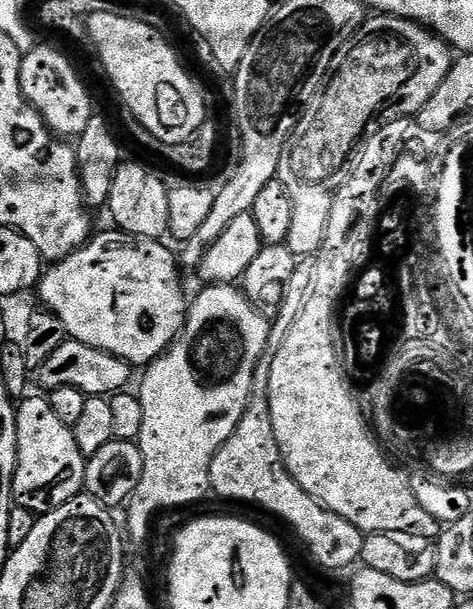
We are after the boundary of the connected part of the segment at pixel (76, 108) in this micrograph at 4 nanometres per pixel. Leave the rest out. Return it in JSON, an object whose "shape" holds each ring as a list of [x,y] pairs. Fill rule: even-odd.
{"shape":[[[36,46],[26,53],[21,66],[21,90],[39,111],[52,133],[59,138],[77,138],[89,126],[93,109],[91,96],[75,68],[55,48]]]}

